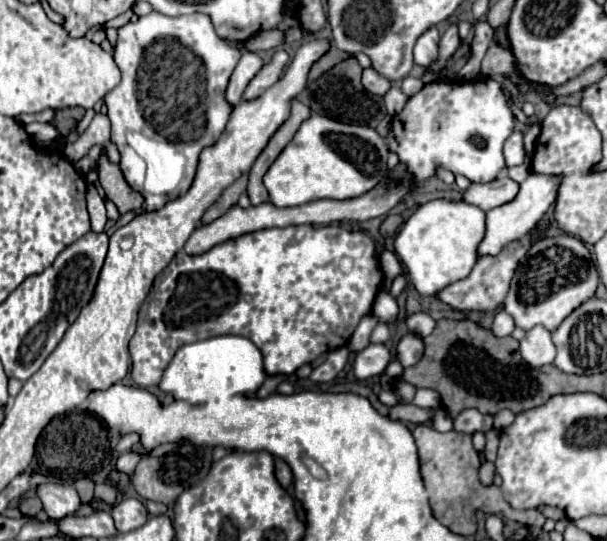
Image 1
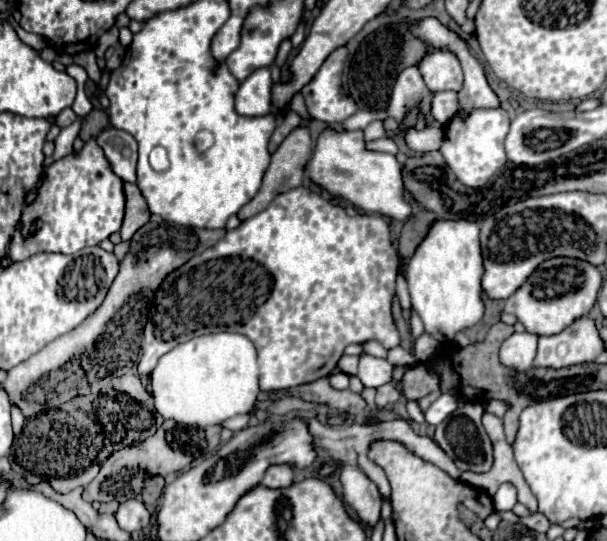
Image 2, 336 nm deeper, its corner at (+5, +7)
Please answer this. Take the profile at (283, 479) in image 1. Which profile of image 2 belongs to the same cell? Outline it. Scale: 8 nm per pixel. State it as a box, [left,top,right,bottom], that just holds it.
[262,464,294,488]

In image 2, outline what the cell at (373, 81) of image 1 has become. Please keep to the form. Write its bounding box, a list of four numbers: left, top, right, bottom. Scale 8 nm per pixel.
[406,126,444,154]

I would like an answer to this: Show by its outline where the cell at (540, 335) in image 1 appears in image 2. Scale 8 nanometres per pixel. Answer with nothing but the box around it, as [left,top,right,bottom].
[500,332,538,370]

